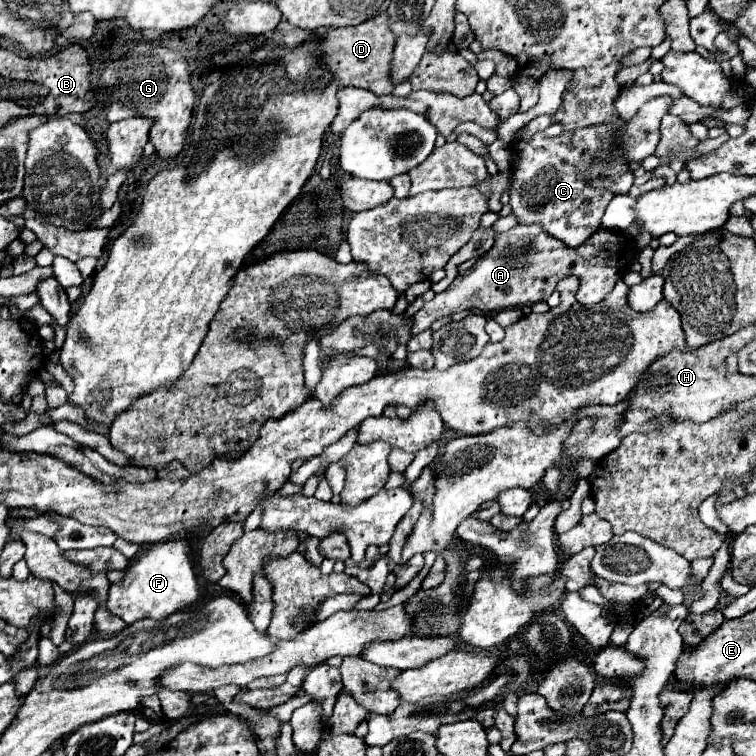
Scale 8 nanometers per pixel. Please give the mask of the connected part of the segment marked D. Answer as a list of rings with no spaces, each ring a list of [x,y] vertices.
[[[382,12],[358,26],[322,30],[320,32],[320,62],[325,65],[334,78],[339,80],[339,87],[352,86],[370,90],[378,96],[392,92],[392,82],[388,76],[390,62],[394,52],[394,36],[388,28],[388,14]]]

